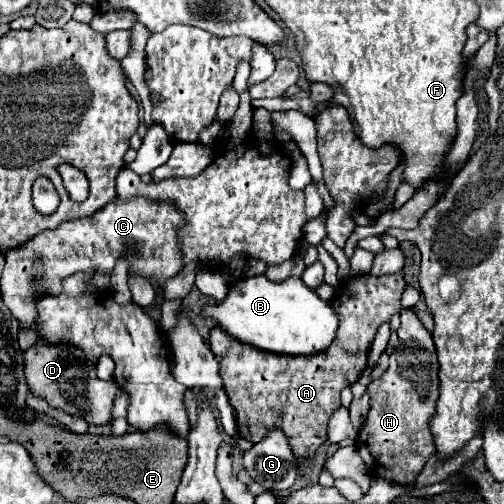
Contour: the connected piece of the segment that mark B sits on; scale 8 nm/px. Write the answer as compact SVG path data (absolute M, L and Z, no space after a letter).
M267 276L245 278L231 286L223 302L203 308L203 316L213 318L217 326L243 344L285 356L313 356L325 352L339 328L339 316L333 304L321 300L315 290L293 276L283 282L271 282Z

